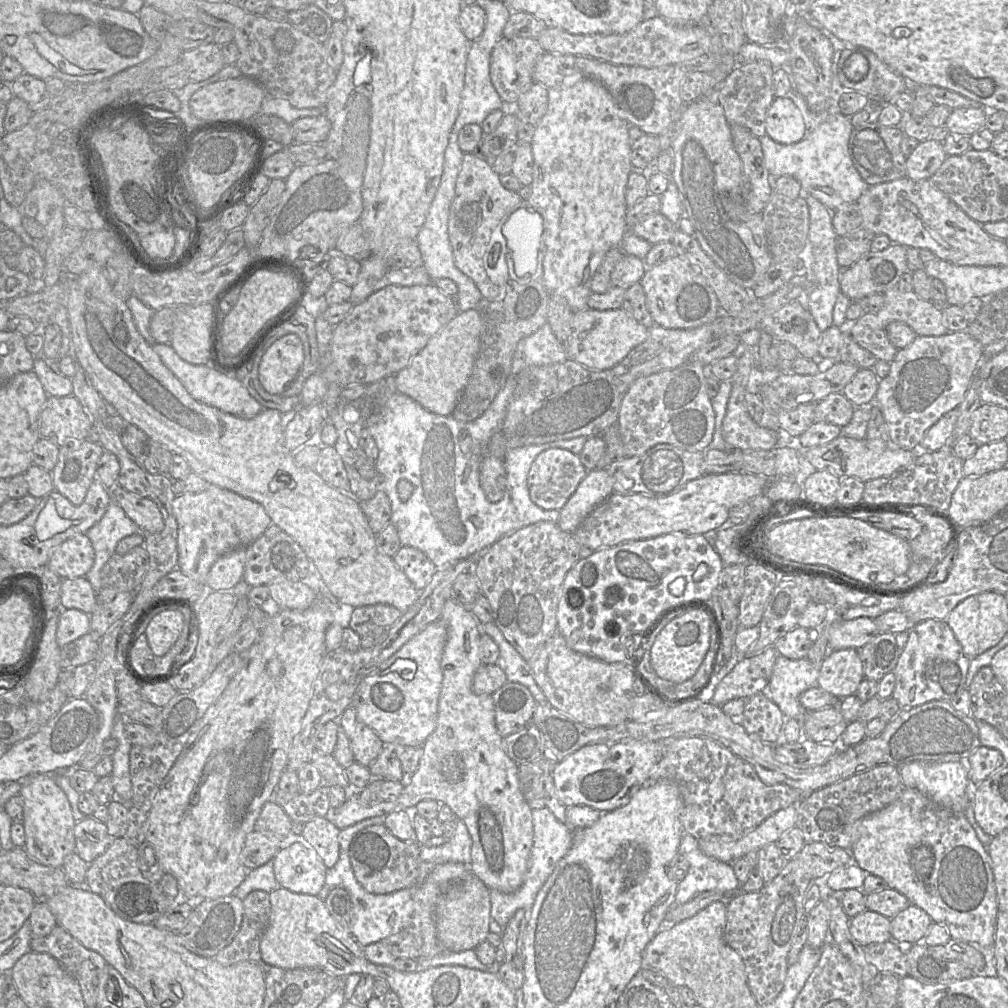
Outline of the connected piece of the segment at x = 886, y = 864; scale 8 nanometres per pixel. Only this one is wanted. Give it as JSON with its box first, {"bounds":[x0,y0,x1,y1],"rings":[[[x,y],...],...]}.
{"bounds":[851,788,997,948],"rings":[[[904,788],[901,795],[883,809],[867,815],[860,824],[860,837],[851,849],[852,863],[858,865],[868,874],[882,878],[888,888],[895,889],[903,894],[911,905],[923,909],[934,923],[946,927],[952,939],[965,941],[983,948],[992,948],[994,944],[996,923],[997,923],[997,893],[994,882],[992,862],[984,846],[978,839],[973,827],[964,814],[954,814],[935,805],[927,796],[914,788]]]}

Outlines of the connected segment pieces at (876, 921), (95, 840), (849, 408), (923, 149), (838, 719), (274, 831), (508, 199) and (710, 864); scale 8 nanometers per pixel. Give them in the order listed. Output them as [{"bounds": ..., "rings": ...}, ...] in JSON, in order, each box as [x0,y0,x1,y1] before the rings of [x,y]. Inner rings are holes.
[{"bounds":[850,909,892,948],"rings":[[[865,909],[850,919],[850,933],[864,948],[892,940],[891,919]]]},{"bounds":[74,815,116,864],"rings":[[[92,815],[76,822],[74,826],[75,852],[88,864],[102,855],[116,837],[108,833],[106,823]]]},{"bounds":[814,393,855,428],"rings":[[[832,393],[815,404],[814,421],[842,428],[851,421],[855,408],[842,393]]]},{"bounds":[906,139,947,180],"rings":[[[927,139],[906,160],[907,176],[912,180],[928,180],[947,158],[943,142]]]},{"bounds":[803,706,847,743],"rings":[[[838,706],[806,712],[803,718],[803,736],[814,742],[839,743],[847,727]]]},{"bounds":[254,800,292,842],"rings":[[[269,800],[263,806],[254,830],[282,842],[292,831],[292,820],[278,803]]]},{"bounds":[448,152,521,300],"rings":[[[478,152],[464,154],[450,206],[448,233],[455,266],[475,283],[484,299],[495,300],[501,294],[484,268],[484,254],[491,234],[503,216],[510,216],[521,201],[518,192],[502,185],[500,175],[489,160]]]},{"bounds":[674,833,742,905],"rings":[[[683,833],[679,854],[686,857],[689,869],[678,883],[674,905],[682,905],[705,891],[741,892],[742,884],[737,879],[732,864],[705,855],[699,848],[698,840],[692,835]]]}]

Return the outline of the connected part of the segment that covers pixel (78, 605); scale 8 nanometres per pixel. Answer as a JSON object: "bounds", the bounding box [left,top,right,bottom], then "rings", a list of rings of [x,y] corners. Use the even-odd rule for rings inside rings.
{"bounds":[60,577,97,615],"rings":[[[86,577],[63,579],[60,589],[60,608],[78,609],[88,615],[95,610],[97,592]]]}

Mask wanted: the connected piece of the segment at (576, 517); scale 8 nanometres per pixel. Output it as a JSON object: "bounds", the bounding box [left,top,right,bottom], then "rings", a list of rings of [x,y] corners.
{"bounds":[558,469,614,533],"rings":[[[607,469],[588,471],[560,510],[558,527],[562,531],[574,533],[585,517],[614,493],[614,482],[614,477],[608,473]]]}

